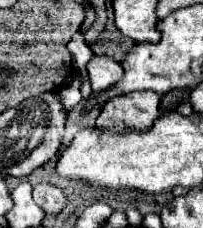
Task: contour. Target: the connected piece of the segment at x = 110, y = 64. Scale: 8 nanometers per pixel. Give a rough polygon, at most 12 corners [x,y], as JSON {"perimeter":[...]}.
{"perimeter":[[94,55],[86,71],[94,93],[114,85],[122,67],[112,57]]}

